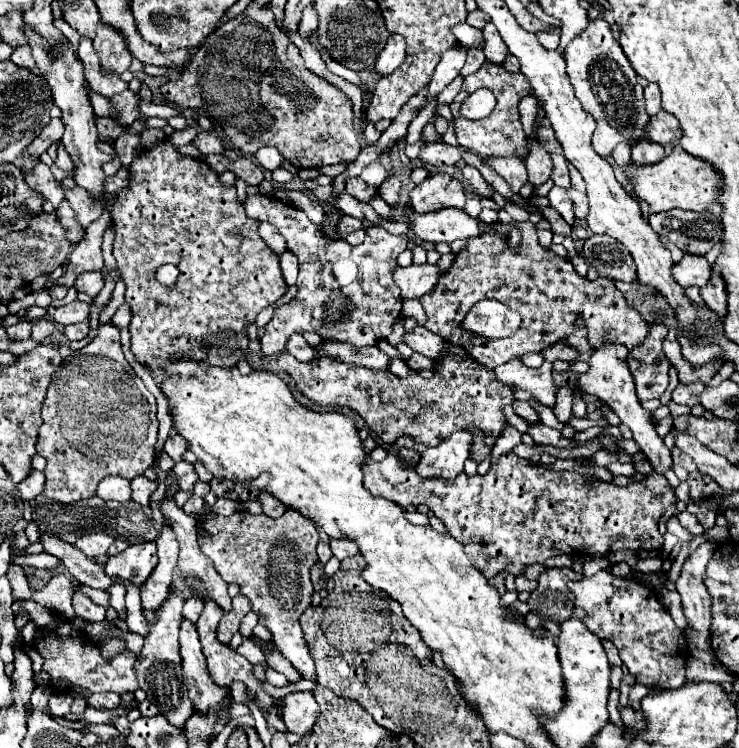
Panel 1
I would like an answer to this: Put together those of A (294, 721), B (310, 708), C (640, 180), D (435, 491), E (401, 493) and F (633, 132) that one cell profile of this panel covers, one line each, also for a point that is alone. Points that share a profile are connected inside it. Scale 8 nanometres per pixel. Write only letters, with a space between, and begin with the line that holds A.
A B
C
D E
F

